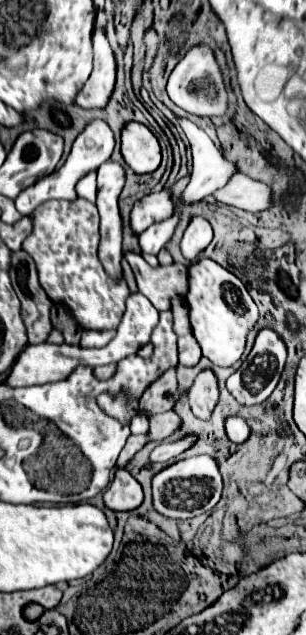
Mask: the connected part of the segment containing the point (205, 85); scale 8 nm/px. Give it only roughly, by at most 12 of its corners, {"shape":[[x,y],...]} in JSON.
{"shape":[[209,45],[185,51],[169,77],[175,105],[199,117],[229,109]]}

